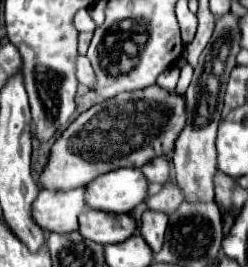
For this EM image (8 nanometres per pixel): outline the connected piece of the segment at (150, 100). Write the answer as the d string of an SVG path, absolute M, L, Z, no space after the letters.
M158 84L122 92L82 112L54 142L48 166L40 174L42 188L70 190L88 186L94 178L118 170L140 168L156 156L170 156L182 126L186 124L186 98Z

